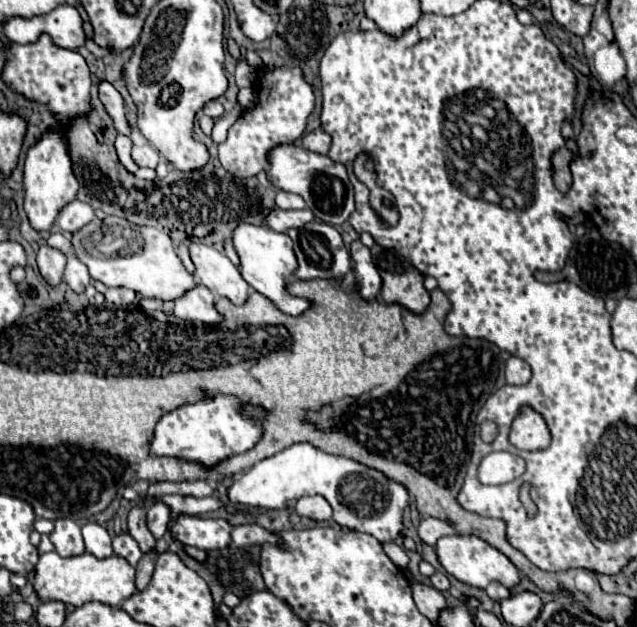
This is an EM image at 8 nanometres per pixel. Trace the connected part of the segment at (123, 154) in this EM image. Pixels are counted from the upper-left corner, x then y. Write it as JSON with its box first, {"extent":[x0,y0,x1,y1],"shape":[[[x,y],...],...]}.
{"extent":[115,136,139,172],"shape":[[[117,136],[117,140],[115,140],[115,150],[117,150],[117,156],[119,156],[119,160],[121,160],[121,164],[129,170],[129,172],[137,172],[139,170],[139,166],[135,164],[135,160],[131,158],[131,148],[133,148],[133,142],[131,142],[131,138],[129,136]]]}

